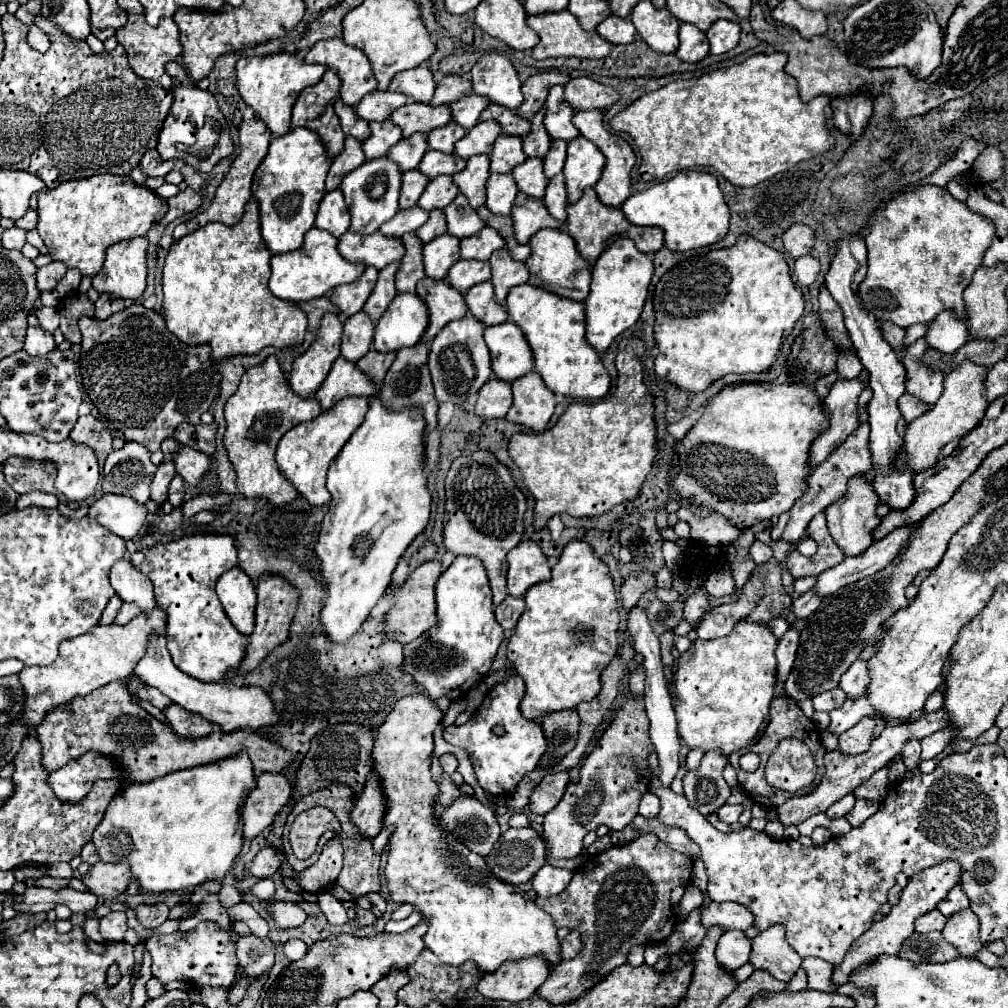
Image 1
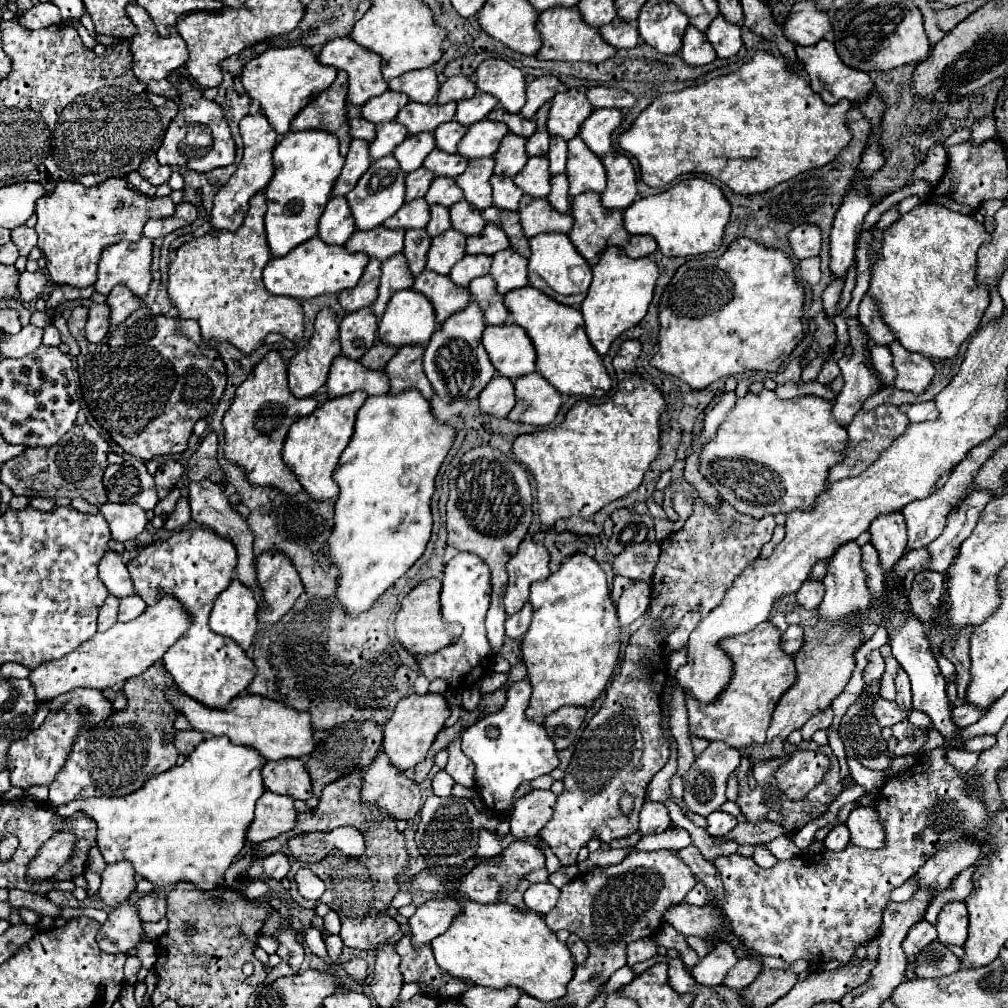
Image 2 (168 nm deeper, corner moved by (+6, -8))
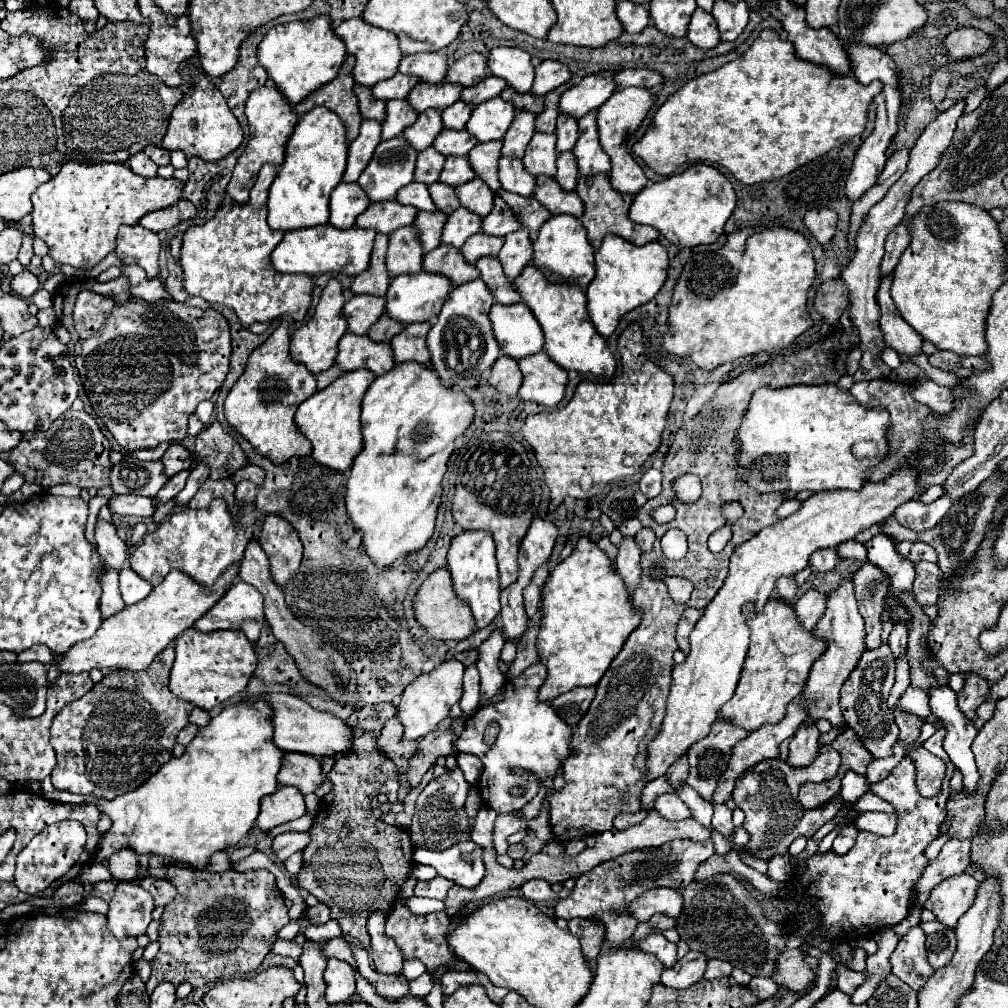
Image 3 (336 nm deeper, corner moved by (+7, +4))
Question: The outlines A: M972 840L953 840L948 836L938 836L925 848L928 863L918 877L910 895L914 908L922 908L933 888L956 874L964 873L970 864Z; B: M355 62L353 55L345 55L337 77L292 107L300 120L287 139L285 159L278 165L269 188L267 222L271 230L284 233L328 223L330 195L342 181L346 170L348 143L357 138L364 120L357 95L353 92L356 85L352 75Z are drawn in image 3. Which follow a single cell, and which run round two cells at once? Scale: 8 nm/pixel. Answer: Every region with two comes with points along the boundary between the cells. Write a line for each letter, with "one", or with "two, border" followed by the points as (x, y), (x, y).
A: two, border (950, 839), (937, 855), (928, 861)
B: two, border (299, 116), (318, 105), (327, 107), (339, 118), (348, 142)

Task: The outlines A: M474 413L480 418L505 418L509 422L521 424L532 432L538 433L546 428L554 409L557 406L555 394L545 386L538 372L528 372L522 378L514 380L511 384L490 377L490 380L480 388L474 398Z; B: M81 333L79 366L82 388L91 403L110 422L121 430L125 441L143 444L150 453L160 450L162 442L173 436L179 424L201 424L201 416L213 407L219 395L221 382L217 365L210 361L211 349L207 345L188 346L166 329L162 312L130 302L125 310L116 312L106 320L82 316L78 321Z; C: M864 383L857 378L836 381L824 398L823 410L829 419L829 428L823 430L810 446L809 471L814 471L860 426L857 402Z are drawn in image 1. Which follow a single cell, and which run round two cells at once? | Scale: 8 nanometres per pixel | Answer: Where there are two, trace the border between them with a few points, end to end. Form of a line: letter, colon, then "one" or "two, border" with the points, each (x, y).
A: two, border (511, 384), (512, 400), (505, 417)
B: one
C: one

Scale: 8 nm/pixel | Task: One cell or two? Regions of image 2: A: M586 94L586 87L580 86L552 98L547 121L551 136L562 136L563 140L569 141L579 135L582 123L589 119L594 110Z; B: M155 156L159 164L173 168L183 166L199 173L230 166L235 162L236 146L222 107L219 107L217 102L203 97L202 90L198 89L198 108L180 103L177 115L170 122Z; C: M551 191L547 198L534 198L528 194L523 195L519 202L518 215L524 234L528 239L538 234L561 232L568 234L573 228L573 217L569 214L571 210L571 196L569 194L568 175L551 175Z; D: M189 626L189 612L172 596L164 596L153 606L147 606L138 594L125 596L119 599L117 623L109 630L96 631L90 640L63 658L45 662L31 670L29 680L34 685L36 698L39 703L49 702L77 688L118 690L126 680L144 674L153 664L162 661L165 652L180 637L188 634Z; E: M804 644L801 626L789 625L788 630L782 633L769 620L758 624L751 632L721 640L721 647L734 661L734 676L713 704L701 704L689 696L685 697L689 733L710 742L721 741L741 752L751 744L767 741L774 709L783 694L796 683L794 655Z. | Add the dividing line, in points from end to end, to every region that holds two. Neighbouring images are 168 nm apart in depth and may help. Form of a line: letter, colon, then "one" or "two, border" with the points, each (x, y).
A: one
B: one
C: two, border (547, 198), (547, 201), (557, 211), (568, 213)
D: two, border (147, 607), (129, 621), (117, 622)
E: two, border (782, 633), (781, 647), (793, 655)

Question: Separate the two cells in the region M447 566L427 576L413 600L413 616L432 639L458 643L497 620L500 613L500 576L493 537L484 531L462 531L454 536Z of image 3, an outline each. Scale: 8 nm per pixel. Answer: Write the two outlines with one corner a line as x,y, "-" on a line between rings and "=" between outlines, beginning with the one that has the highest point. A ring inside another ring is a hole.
462,531
454,536
447,554
454,592
458,600
469,606
474,618
474,629
481,630
497,620
500,613
500,576
496,562
493,537
484,531
=
447,566
431,572
419,586
414,599
413,616
417,624
424,628
433,640
455,644
474,634
473,614
467,604
457,599

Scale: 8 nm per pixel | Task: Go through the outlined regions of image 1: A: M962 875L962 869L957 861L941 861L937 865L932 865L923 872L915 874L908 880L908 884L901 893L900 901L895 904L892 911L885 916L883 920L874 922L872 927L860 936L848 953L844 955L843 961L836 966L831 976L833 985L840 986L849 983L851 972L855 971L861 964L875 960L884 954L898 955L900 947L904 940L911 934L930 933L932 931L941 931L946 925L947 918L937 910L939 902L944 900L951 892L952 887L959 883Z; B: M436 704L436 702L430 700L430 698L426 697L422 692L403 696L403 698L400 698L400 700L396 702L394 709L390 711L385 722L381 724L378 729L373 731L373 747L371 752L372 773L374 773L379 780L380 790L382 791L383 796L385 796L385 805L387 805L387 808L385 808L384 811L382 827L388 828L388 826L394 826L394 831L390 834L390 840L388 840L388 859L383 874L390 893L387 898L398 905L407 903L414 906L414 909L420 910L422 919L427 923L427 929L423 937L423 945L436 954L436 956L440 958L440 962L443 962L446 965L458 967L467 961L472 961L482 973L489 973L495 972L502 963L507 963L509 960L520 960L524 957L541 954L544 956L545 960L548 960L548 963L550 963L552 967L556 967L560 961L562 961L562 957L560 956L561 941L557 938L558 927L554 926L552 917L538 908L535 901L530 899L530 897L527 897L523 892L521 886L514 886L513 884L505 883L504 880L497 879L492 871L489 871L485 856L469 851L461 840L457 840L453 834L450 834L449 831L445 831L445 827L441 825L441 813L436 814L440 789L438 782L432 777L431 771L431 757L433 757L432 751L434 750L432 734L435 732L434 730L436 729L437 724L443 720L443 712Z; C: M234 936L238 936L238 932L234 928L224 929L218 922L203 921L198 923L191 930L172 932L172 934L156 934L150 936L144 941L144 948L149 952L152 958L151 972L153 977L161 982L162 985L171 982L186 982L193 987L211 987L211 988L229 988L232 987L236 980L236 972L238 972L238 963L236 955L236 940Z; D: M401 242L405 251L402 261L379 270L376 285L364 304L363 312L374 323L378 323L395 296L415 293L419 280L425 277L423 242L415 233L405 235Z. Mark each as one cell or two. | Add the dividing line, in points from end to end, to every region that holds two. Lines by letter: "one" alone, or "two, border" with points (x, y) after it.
A: two, border (936, 909), (934, 908), (923, 913), (914, 922), (915, 930)
B: one
C: one
D: two, border (399, 263), (394, 274), (394, 287), (399, 292)

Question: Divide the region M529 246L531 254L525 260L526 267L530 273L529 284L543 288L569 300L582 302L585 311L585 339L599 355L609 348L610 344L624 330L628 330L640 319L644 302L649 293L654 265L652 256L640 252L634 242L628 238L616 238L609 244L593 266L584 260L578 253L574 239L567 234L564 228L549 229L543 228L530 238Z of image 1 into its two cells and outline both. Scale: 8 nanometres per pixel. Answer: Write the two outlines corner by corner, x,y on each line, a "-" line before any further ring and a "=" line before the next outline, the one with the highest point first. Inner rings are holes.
543,228
530,238
531,254
525,260
530,273
529,284
543,288
569,300
584,302
590,292
591,265
578,253
574,239
564,228
=
616,238
602,251
591,269
590,292
583,302
585,339
602,356
614,338
639,321
654,265
652,256
640,252
632,240

